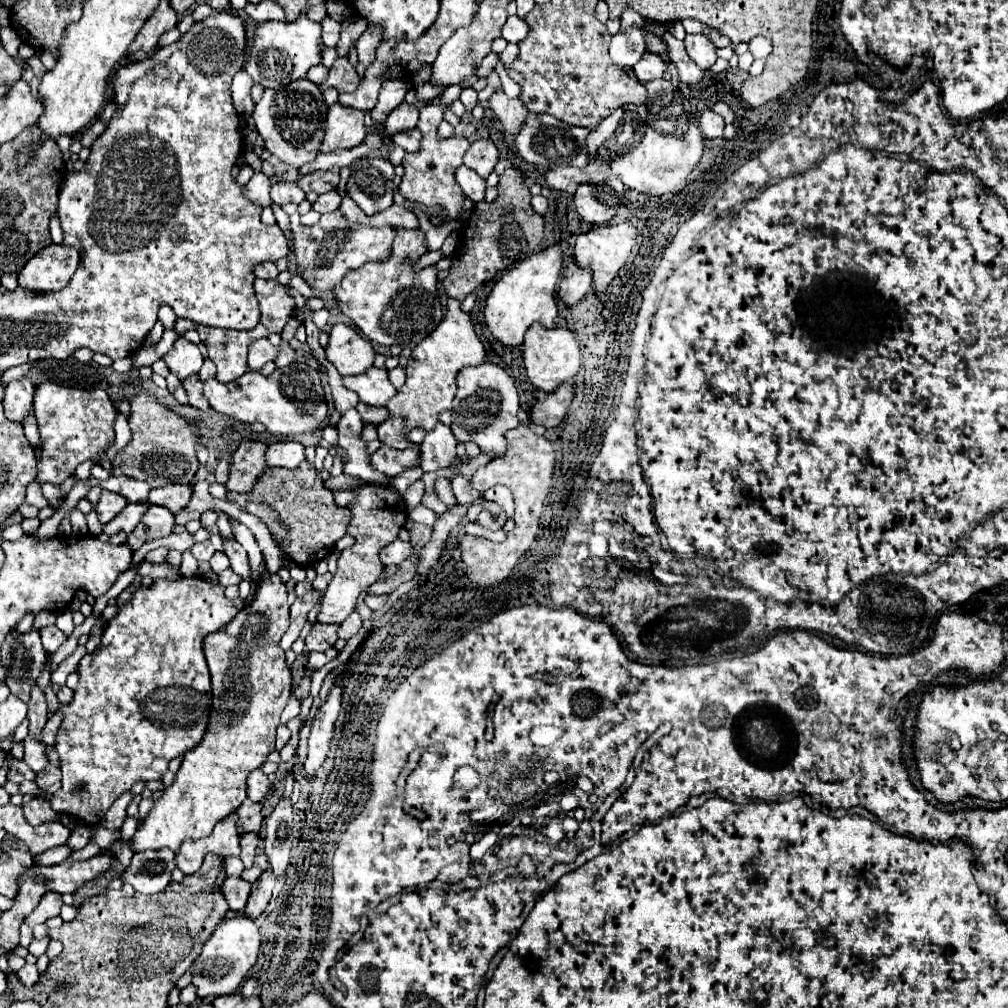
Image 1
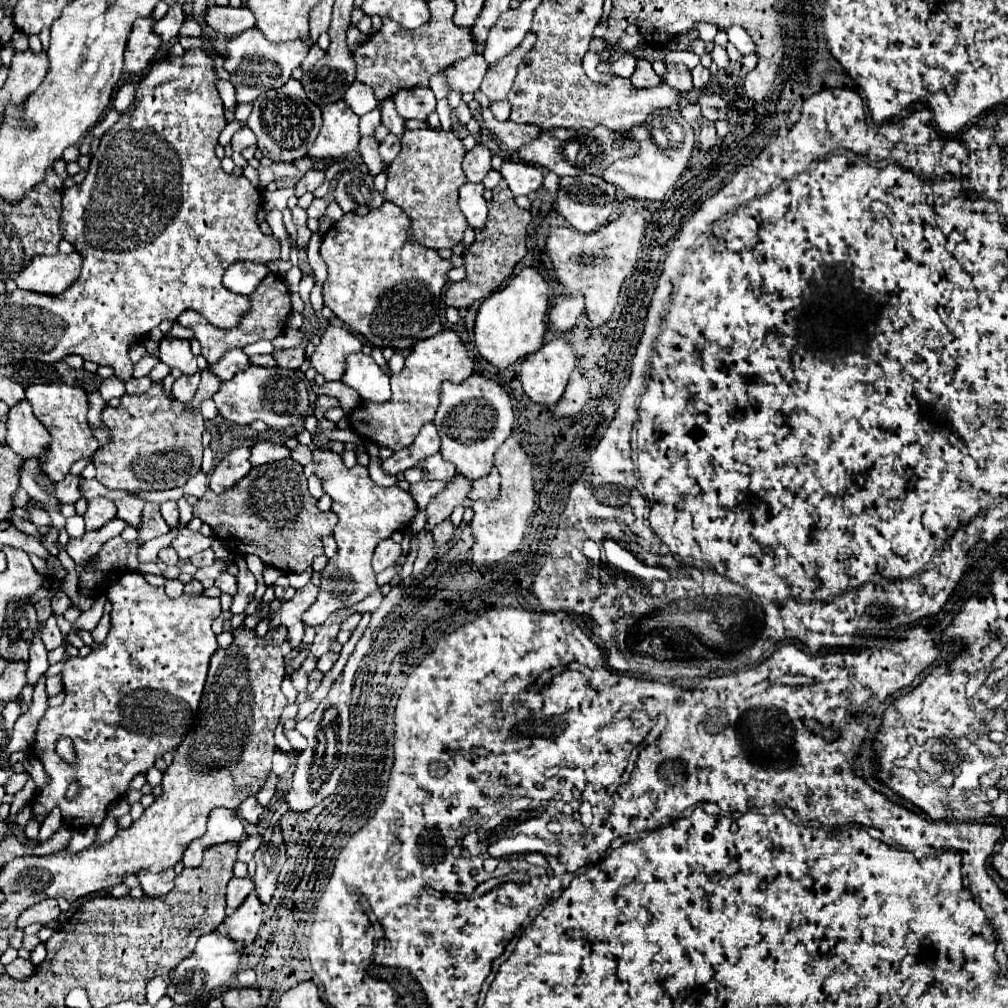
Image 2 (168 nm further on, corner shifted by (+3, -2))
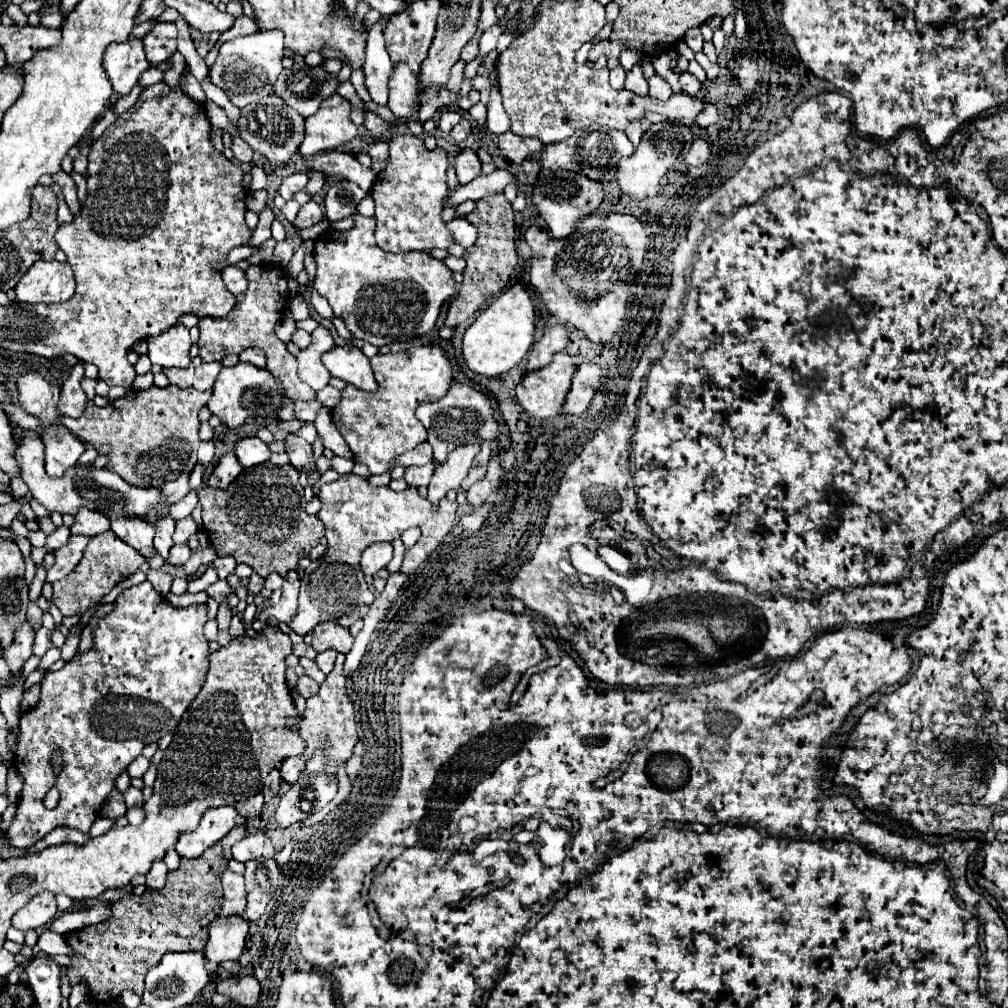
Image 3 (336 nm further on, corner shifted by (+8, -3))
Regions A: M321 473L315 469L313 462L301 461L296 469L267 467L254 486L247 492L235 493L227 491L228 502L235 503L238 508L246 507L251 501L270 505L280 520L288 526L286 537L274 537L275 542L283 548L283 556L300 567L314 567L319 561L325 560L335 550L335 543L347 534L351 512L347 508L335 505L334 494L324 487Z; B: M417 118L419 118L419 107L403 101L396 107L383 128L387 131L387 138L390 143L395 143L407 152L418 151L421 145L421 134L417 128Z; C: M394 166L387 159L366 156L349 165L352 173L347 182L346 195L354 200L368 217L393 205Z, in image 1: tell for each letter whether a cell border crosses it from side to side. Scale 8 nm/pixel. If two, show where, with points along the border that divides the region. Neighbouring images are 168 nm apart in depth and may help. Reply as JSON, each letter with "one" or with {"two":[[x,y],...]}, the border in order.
{"A":"one","B":{"two":[[416,128],[396,131],[389,139]]},"C":"one"}

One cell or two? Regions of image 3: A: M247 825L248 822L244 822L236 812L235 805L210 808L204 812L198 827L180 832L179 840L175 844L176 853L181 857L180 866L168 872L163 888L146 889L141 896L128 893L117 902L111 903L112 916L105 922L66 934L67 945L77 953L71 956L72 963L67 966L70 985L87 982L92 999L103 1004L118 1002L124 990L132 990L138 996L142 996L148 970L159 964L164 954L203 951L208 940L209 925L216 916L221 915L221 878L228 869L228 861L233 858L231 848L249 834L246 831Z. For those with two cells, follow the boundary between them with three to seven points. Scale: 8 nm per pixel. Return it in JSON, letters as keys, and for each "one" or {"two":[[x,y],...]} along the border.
{"A":{"two":[[242,821],[237,823],[222,838],[213,843],[200,855],[194,858],[181,859]]}}

